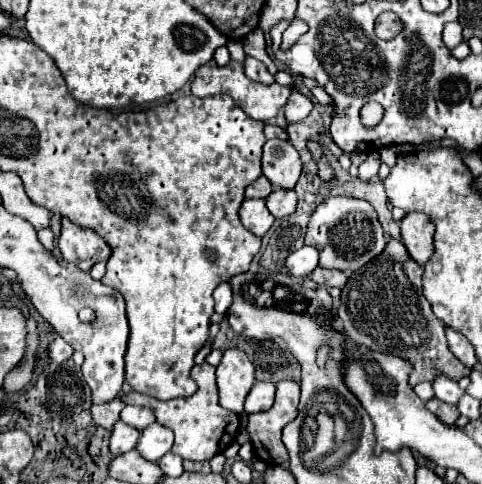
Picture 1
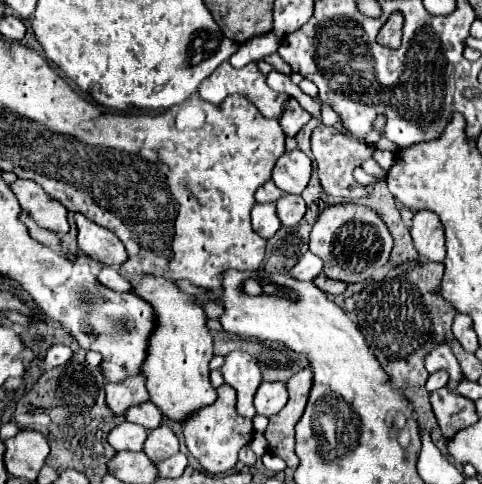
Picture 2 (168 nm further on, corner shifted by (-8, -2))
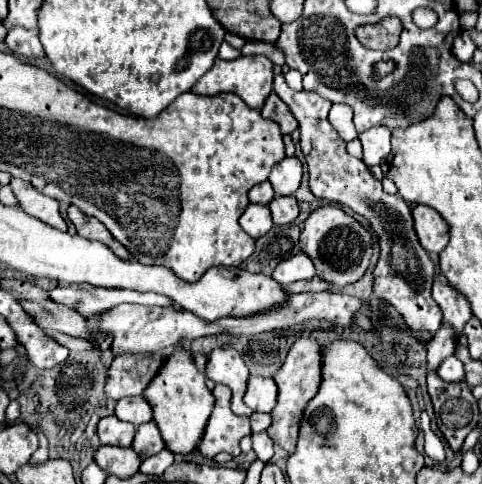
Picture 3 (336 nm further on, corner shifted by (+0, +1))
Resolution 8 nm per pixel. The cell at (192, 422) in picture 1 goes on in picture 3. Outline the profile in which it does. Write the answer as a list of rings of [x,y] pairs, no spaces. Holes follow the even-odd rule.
[[[216,385],[212,393],[216,397],[216,407],[212,411],[212,417],[208,419],[206,433],[198,445],[198,451],[206,459],[212,459],[214,455],[218,455],[222,451],[238,457],[240,439],[250,435],[250,419],[238,417],[232,413],[232,409],[230,409],[232,393],[226,385]]]

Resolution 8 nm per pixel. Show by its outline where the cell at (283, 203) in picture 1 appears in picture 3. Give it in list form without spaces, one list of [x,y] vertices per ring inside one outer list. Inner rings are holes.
[[[274,197],[274,201],[268,205],[274,217],[274,225],[286,225],[292,223],[298,217],[298,203],[296,199],[290,197]]]

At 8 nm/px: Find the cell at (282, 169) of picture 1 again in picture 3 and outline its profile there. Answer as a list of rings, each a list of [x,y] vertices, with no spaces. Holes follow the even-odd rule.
[[[286,157],[276,163],[270,171],[270,183],[276,189],[276,195],[292,195],[300,187],[302,163],[296,157]]]

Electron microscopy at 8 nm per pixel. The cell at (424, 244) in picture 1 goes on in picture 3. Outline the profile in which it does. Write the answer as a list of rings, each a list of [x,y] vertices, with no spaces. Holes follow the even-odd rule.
[[[416,205],[414,211],[414,225],[420,243],[428,253],[440,253],[448,241],[448,223],[440,217],[440,213],[428,205]]]

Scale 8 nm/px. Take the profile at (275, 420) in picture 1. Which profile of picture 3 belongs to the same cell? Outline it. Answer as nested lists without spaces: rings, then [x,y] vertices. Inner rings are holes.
[[[298,337],[296,343],[290,347],[284,365],[274,373],[274,381],[278,385],[278,403],[272,409],[272,429],[268,429],[268,435],[280,443],[282,449],[288,453],[294,451],[298,429],[296,429],[296,417],[302,417],[308,401],[318,393],[318,387],[322,383],[322,343],[312,337]]]

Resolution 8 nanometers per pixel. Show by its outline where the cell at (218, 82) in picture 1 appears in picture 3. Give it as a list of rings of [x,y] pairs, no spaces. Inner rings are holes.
[[[250,55],[250,57],[236,57],[232,61],[224,61],[224,59],[216,59],[214,67],[200,77],[200,81],[192,87],[192,91],[196,95],[218,95],[218,93],[236,93],[242,97],[242,101],[252,107],[252,109],[260,109],[260,105],[264,105],[264,97],[268,97],[268,93],[272,93],[272,79],[274,79],[274,63],[264,57],[264,55]]]

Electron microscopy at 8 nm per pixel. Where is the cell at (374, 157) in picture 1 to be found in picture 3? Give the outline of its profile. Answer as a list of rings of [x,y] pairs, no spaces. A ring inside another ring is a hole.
[[[386,125],[372,127],[360,135],[364,145],[364,163],[368,167],[380,165],[390,153],[390,129]]]

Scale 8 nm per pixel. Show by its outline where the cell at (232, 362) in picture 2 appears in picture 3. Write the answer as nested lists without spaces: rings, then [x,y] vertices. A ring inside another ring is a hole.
[[[214,349],[208,355],[206,377],[214,383],[222,383],[232,389],[232,411],[236,415],[252,415],[252,409],[246,407],[246,403],[242,401],[248,381],[248,367],[236,349]]]

